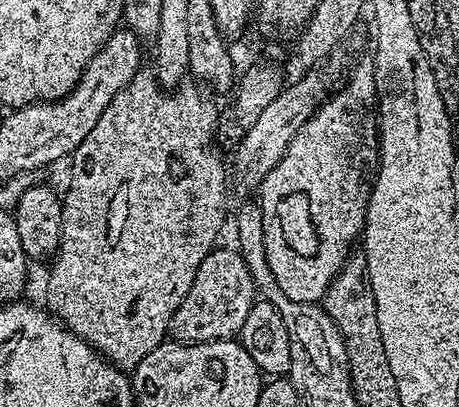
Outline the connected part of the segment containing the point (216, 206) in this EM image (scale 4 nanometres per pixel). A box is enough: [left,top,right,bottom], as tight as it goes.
[43,72,225,371]

